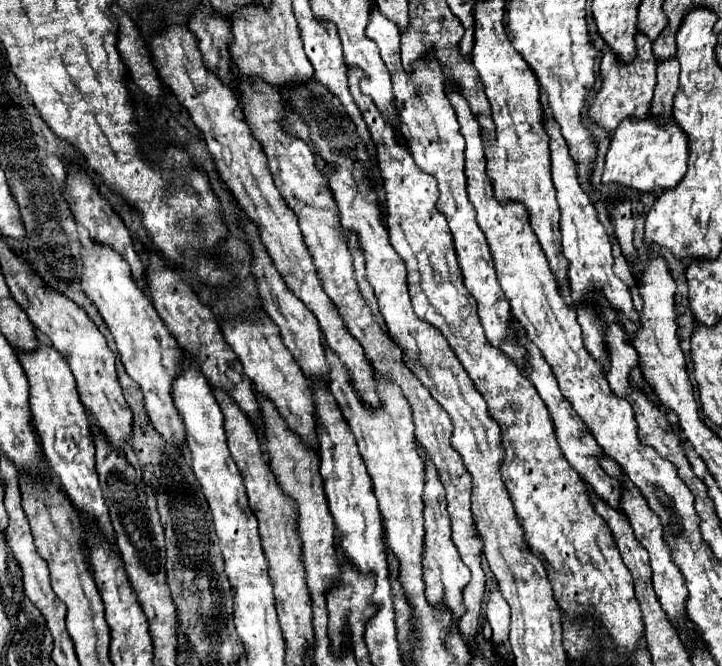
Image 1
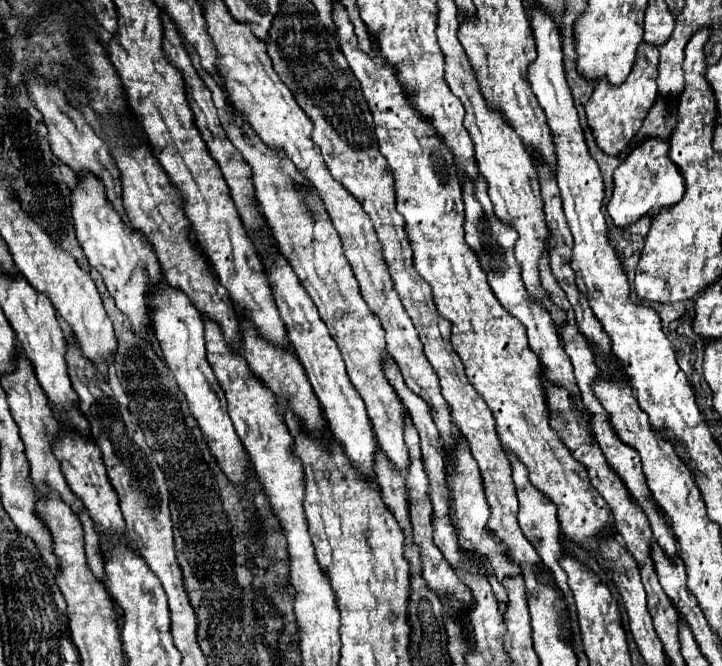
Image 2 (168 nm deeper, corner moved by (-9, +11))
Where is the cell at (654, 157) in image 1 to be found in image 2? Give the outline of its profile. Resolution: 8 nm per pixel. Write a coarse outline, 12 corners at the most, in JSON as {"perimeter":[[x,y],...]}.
{"perimeter":[[649,138],[615,170],[617,228],[677,204],[685,182],[669,144]]}

